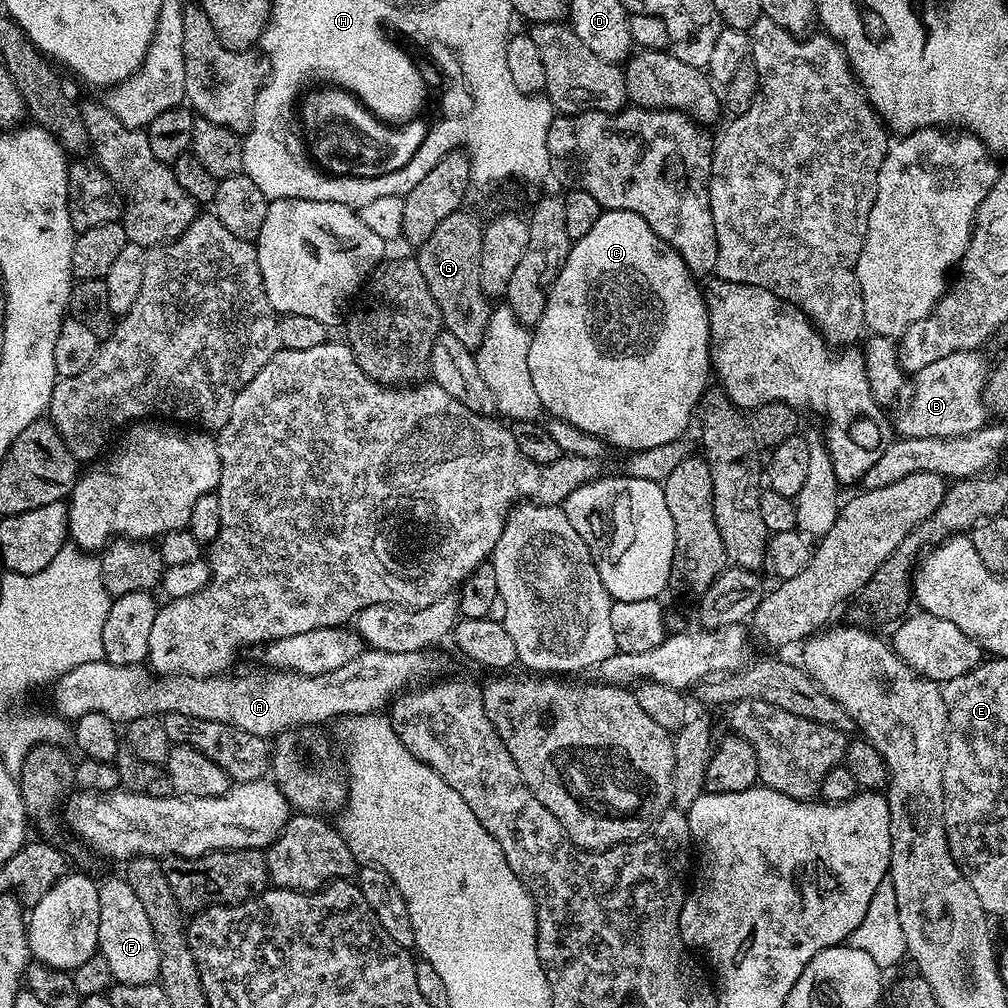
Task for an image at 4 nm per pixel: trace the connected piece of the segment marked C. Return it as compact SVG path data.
M601 211L598 222L590 229L586 238L575 241L570 254L564 260L560 272L552 289L546 298L546 310L542 310L542 318L531 329L532 341L529 350L530 375L533 378L535 393L540 399L540 407L549 417L565 420L578 430L586 430L586 434L594 434L605 444L616 448L628 448L629 453L650 450L654 446L664 446L666 442L679 440L685 434L688 423L693 423L694 413L697 411L700 399L709 387L710 361L708 358L708 311L704 305L704 293L701 285L696 285L691 272L688 271L686 262L675 252L638 214L633 212Z

